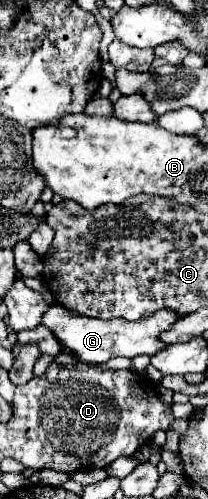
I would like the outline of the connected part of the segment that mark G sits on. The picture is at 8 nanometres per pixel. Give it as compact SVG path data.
M51 305L47 315L43 317L43 325L47 325L53 335L57 337L59 345L65 353L75 355L81 363L105 363L113 357L135 357L135 355L155 355L155 351L161 351L165 343L159 343L159 333L167 331L177 319L183 315L171 315L171 311L157 311L155 315L149 315L139 321L125 321L125 319L93 319L93 317L81 317L73 315L61 305Z

